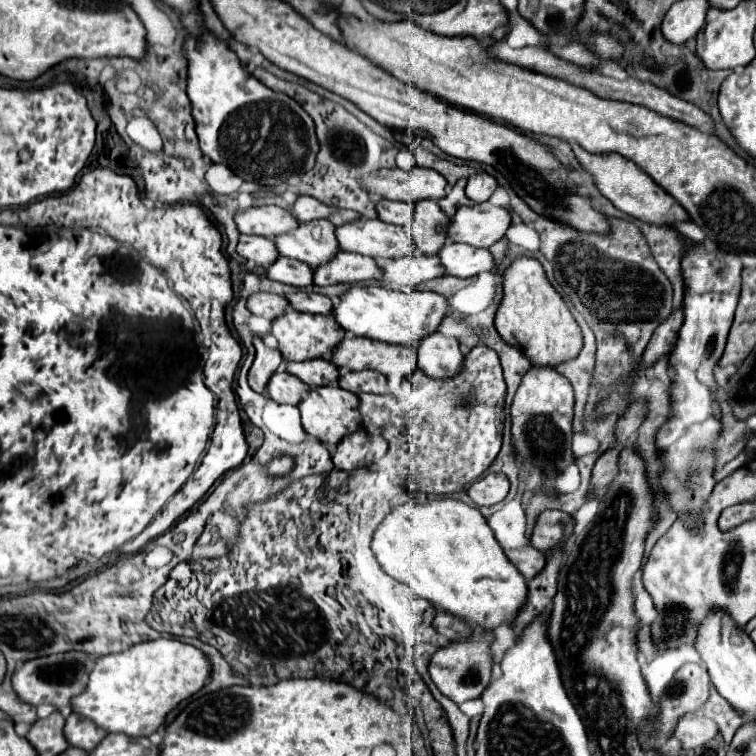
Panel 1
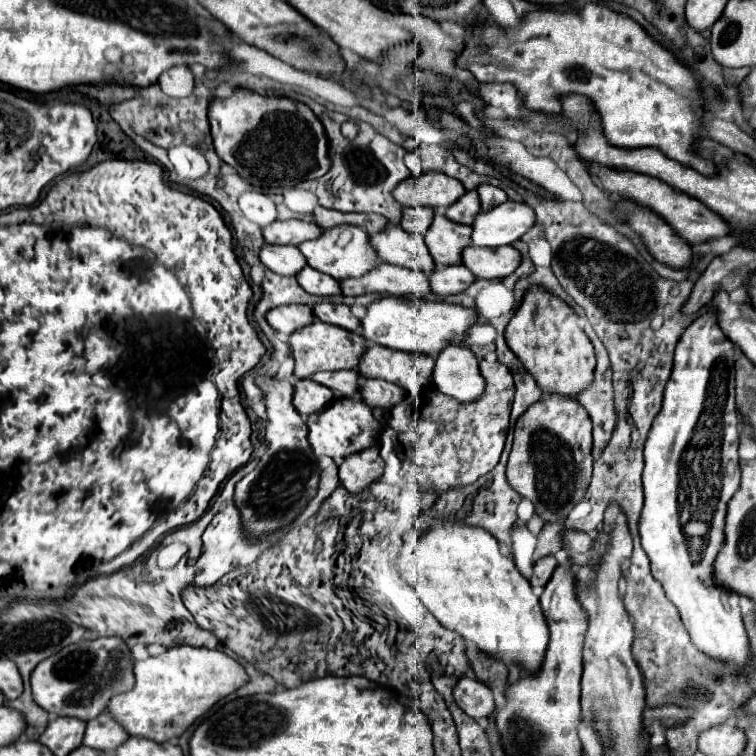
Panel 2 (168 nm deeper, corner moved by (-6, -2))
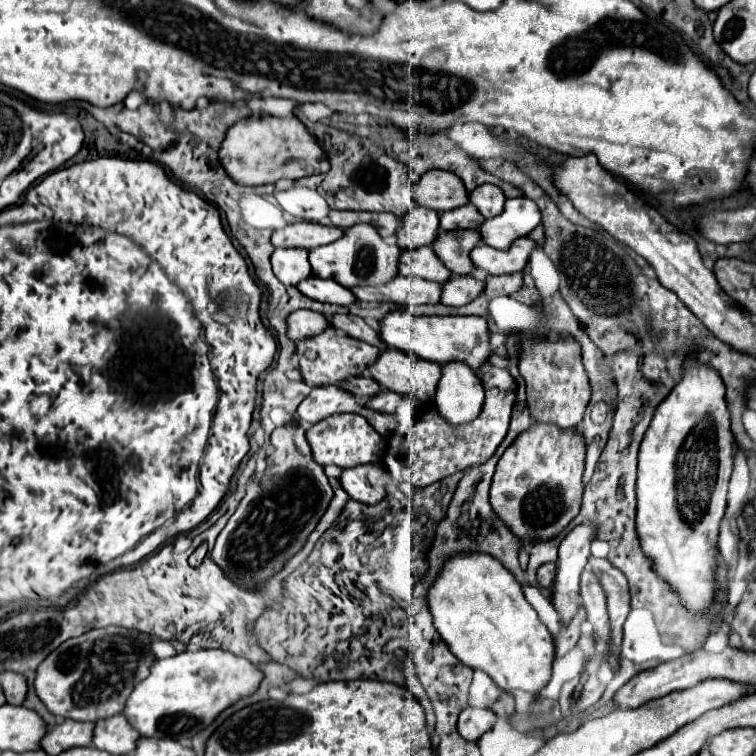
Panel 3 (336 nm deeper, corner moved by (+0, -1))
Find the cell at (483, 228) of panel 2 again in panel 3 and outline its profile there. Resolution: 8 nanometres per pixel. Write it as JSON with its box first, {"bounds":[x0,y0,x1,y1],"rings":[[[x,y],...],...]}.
{"bounds":[480,197,540,251],"rings":[[[528,197],[508,199],[504,213],[482,223],[480,233],[486,245],[506,251],[512,241],[526,237],[534,227],[540,225],[540,209]]]}

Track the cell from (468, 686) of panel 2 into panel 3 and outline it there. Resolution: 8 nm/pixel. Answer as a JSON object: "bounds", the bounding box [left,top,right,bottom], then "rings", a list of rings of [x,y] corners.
{"bounds":[458,707,496,743],"rings":[[[466,707],[458,719],[458,733],[466,741],[476,743],[480,739],[480,735],[484,735],[486,731],[490,731],[494,727],[494,723],[496,723],[496,715],[492,711]]]}

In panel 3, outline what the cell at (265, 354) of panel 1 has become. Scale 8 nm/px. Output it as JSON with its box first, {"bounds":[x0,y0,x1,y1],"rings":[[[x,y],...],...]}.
{"bounds":[210,425,334,591],"rings":[[[300,425],[276,429],[272,433],[272,445],[276,451],[268,457],[266,471],[256,475],[260,483],[248,483],[246,497],[240,501],[210,551],[210,559],[224,575],[248,591],[256,591],[304,547],[334,497],[324,469],[312,459],[310,445]]]}

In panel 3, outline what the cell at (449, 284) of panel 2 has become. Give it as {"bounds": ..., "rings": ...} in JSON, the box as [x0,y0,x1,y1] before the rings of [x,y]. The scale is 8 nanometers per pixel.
{"bounds":[442,275,484,307],"rings":[[[454,275],[442,287],[442,303],[450,307],[460,307],[480,297],[482,291],[484,291],[484,281],[478,281],[472,275],[464,275],[464,277]]]}

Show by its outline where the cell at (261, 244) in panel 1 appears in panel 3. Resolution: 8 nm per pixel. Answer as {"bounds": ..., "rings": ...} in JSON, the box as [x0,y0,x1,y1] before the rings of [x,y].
{"bounds":[272,249,312,287],"rings":[[[276,249],[272,253],[272,269],[280,283],[294,287],[312,275],[306,249]]]}

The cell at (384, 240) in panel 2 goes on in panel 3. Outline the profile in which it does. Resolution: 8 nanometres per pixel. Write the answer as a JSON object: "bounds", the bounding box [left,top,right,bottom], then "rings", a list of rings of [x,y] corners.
{"bounds":[400,247,452,285],"rings":[[[420,247],[420,251],[402,251],[400,273],[406,277],[420,277],[444,285],[452,273],[436,257],[432,247]]]}

